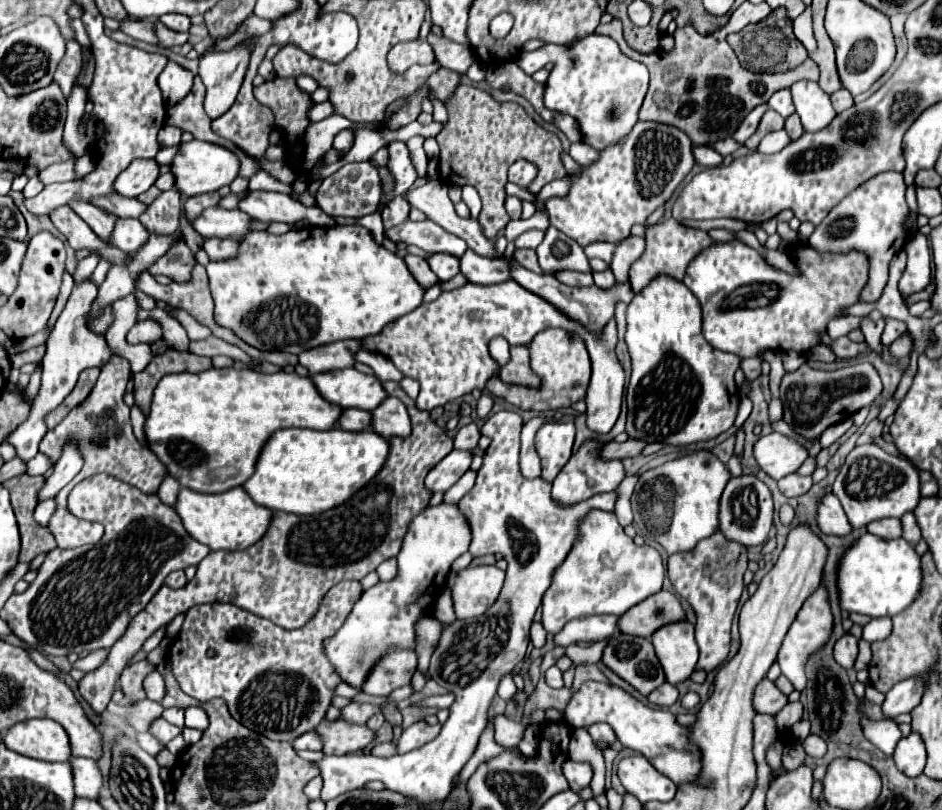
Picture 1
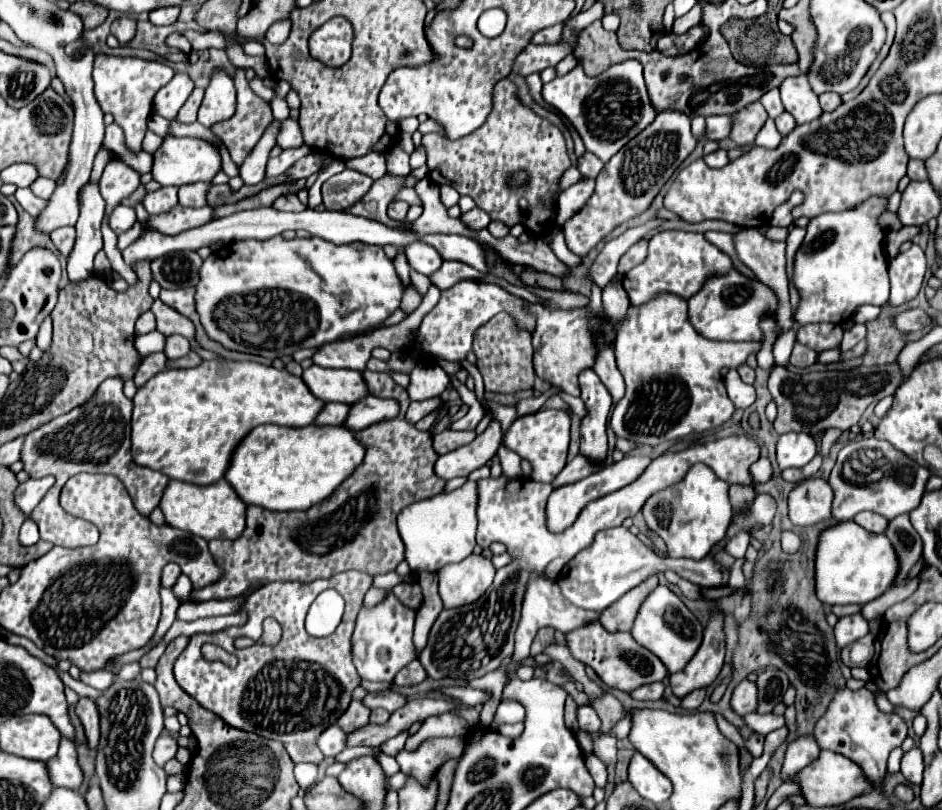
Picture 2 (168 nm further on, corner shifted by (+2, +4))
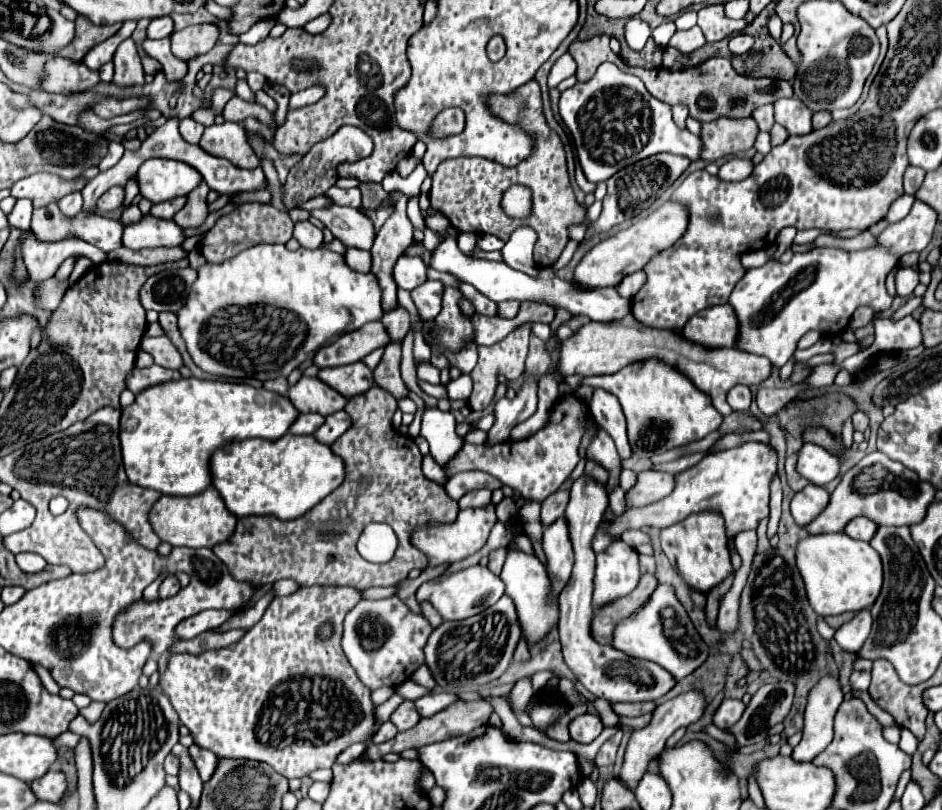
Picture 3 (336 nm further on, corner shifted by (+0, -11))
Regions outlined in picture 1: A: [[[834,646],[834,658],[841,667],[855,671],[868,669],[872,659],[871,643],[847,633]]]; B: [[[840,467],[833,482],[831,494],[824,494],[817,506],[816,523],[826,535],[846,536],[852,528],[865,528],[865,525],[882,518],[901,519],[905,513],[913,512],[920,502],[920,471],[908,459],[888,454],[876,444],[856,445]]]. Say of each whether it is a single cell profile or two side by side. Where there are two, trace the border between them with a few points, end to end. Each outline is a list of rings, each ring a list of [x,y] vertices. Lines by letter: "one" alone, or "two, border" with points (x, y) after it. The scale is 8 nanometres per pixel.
A: two, border (860, 640), (857, 643), (854, 667)
B: two, border (832, 492), (843, 510), (852, 527)

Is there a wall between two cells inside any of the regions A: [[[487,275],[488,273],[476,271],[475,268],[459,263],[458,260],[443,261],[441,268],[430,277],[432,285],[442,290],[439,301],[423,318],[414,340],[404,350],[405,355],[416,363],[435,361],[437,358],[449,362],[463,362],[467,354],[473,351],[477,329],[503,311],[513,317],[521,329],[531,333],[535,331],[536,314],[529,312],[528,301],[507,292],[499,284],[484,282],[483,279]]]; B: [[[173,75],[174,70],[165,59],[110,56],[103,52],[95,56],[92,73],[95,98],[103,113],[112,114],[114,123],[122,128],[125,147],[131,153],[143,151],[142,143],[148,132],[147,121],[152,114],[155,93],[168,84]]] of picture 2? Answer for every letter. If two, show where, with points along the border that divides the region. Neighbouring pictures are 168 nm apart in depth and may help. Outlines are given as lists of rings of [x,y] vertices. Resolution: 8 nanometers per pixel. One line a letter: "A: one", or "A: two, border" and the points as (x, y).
A: two, border (482, 281), (463, 279), (456, 281), (442, 291)
B: one

